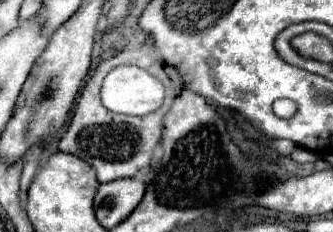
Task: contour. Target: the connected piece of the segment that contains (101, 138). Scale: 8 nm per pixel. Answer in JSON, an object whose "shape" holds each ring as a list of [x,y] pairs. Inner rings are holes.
{"shape":[[[143,46],[137,50],[125,48],[125,50],[117,52],[115,56],[103,60],[95,68],[93,76],[89,76],[87,84],[83,86],[83,90],[75,102],[75,110],[73,110],[73,118],[71,118],[73,124],[69,124],[69,128],[61,134],[59,150],[75,154],[75,156],[83,158],[85,162],[89,162],[97,170],[97,178],[101,184],[107,184],[107,182],[113,182],[119,178],[135,178],[135,172],[139,172],[141,168],[147,168],[151,164],[151,154],[163,138],[165,114],[173,106],[175,96],[179,96],[179,92],[181,92],[181,86],[175,86],[175,82],[169,76],[175,76],[175,74],[169,74],[169,68],[163,68],[163,62],[153,58],[153,50],[149,46]],[[119,64],[133,64],[139,68],[147,68],[149,74],[163,80],[167,96],[165,96],[163,106],[157,112],[147,114],[147,116],[125,116],[125,114],[115,114],[115,112],[105,110],[105,106],[101,104],[101,98],[99,98],[99,88],[101,88],[101,82],[107,76],[107,72]]]}

